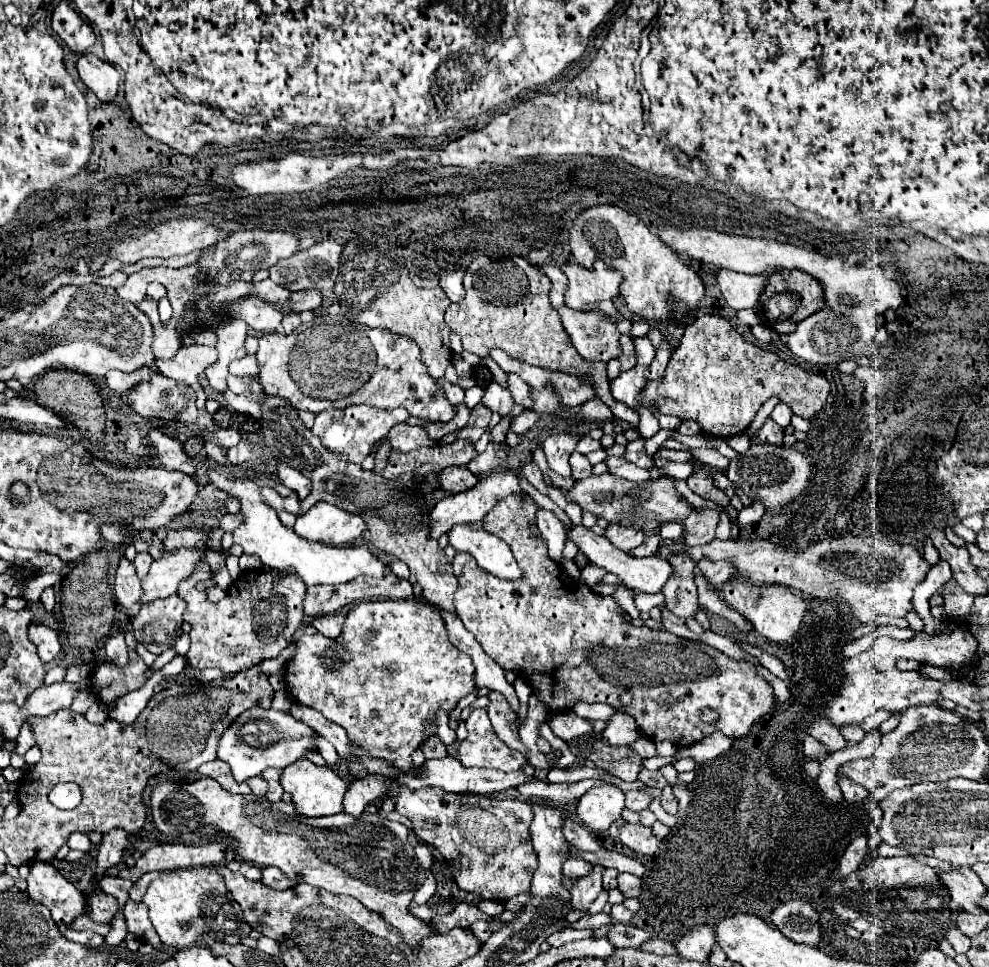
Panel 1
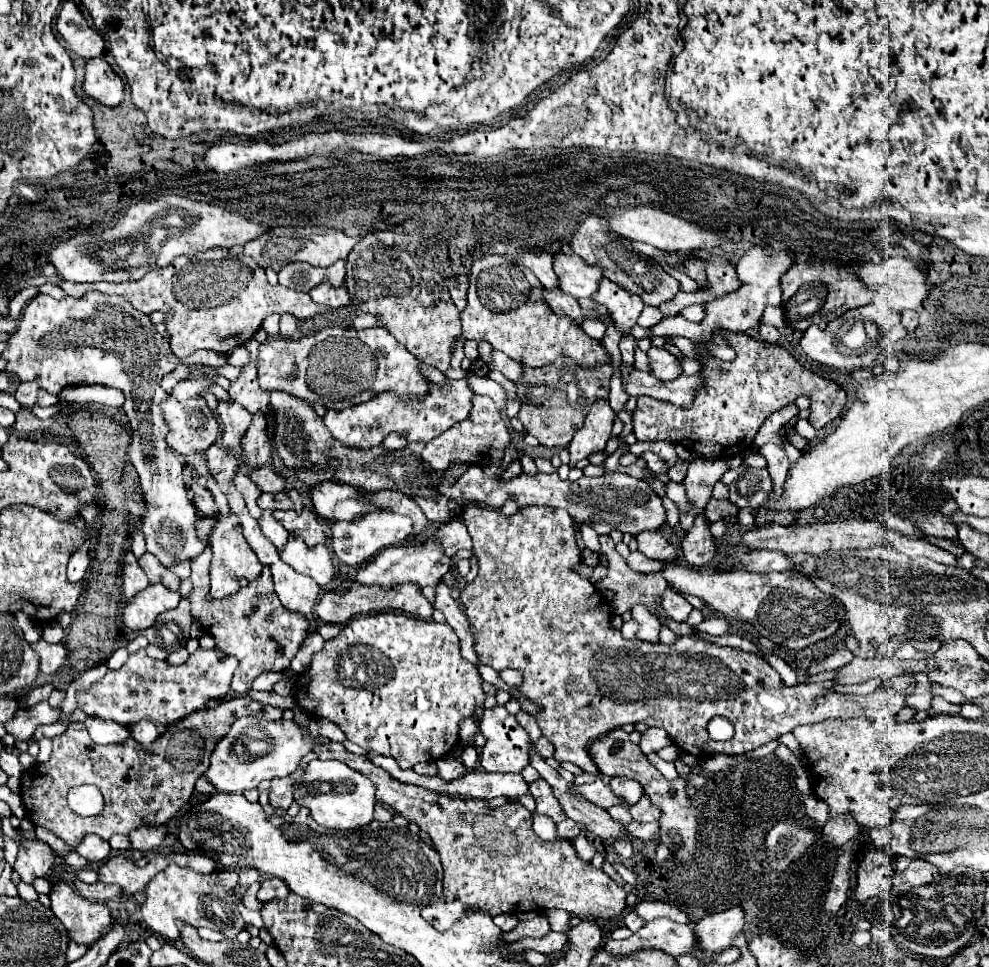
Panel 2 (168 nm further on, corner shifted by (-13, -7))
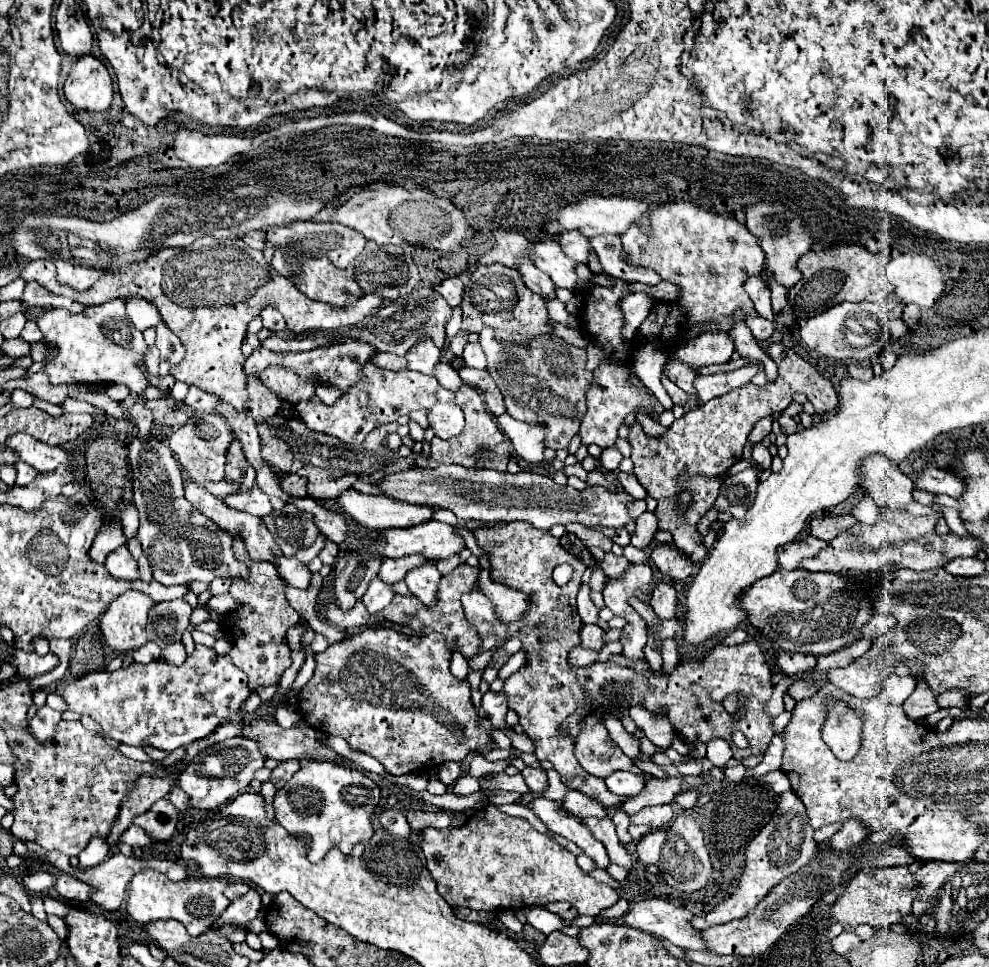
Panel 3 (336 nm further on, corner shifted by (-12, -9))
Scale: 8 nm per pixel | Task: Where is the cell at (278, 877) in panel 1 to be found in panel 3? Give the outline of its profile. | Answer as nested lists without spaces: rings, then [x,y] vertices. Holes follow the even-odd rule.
[[[250,888],[248,894],[230,902],[226,912],[222,914],[222,920],[218,920],[218,926],[226,924],[226,922],[232,922],[232,920],[234,922],[246,922],[246,920],[256,918],[258,912],[260,912],[260,904],[262,904],[260,892],[256,888]]]

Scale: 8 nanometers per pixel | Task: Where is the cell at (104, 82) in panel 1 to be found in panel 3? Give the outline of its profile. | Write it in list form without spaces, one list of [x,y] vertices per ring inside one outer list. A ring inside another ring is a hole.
[[[80,56],[64,84],[70,104],[88,112],[104,112],[112,102],[112,78],[108,68],[94,56]]]

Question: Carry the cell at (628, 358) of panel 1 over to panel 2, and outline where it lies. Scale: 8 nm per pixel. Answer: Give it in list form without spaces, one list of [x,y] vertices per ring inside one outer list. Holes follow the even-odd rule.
[[[653,346],[647,352],[647,356],[651,360],[651,372],[653,372],[655,378],[659,378],[663,382],[671,382],[671,380],[675,380],[683,374],[679,360],[665,348],[655,348]]]

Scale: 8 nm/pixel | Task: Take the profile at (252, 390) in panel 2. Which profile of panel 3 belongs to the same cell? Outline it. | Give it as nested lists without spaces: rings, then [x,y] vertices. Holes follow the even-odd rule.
[[[204,236],[190,246],[160,250],[138,266],[122,268],[116,276],[106,272],[88,292],[76,292],[70,286],[58,284],[56,268],[50,260],[26,262],[20,270],[20,278],[26,282],[36,280],[46,290],[68,296],[82,306],[104,304],[116,298],[144,298],[152,302],[160,310],[164,324],[182,340],[186,348],[186,358],[176,368],[172,368],[172,376],[204,392],[216,394],[222,402],[232,404],[238,412],[244,410],[248,400],[248,376],[242,368],[246,360],[242,354],[242,342],[246,338],[248,322],[254,320],[266,306],[280,310],[288,322],[288,328],[298,334],[304,330],[334,330],[358,324],[382,304],[382,298],[374,294],[362,296],[348,308],[314,302],[304,296],[290,280],[278,276],[264,260],[262,250],[246,246],[240,238]]]

